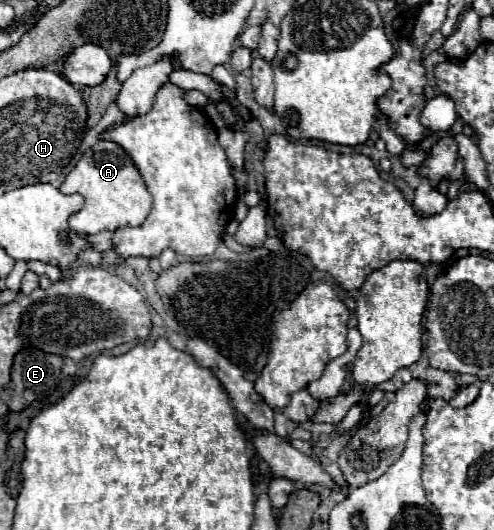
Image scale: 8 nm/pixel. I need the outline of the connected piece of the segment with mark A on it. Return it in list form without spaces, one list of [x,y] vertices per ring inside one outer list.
[[[98,140],[60,186],[64,194],[82,194],[86,206],[70,218],[70,228],[78,234],[96,234],[102,230],[118,230],[124,226],[142,226],[152,208],[152,196],[130,156],[112,140]]]

